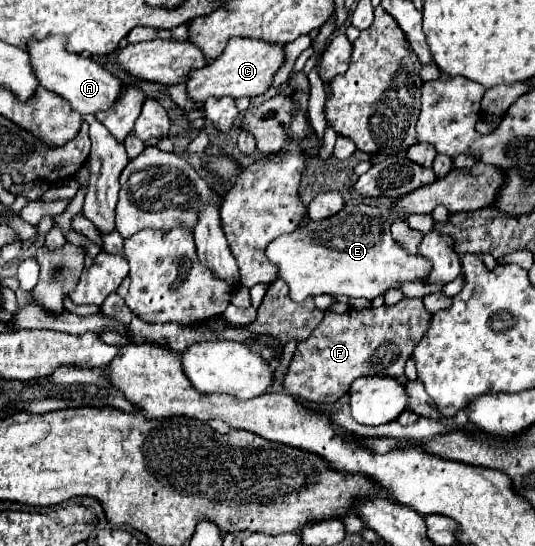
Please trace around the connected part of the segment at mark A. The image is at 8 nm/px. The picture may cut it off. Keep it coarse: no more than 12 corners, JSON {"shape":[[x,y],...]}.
{"shape":[[62,36],[30,40],[40,86],[82,116],[112,108],[124,84]]}

